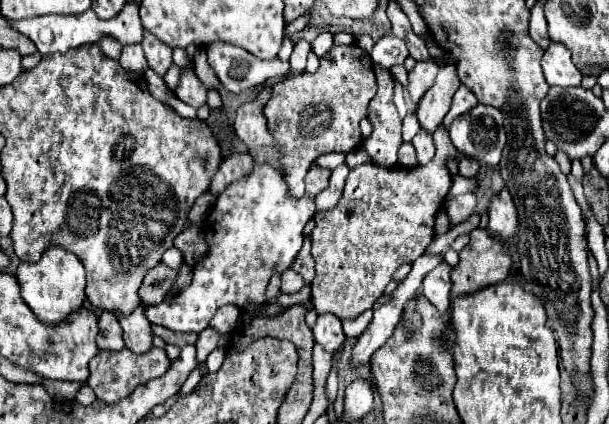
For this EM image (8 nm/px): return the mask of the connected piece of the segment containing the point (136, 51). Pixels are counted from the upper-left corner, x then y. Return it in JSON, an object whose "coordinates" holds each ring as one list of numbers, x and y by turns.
{"coordinates":[[123,45,119,63,123,65,123,69,135,69,135,71,139,71,139,73,149,67,141,45]]}

